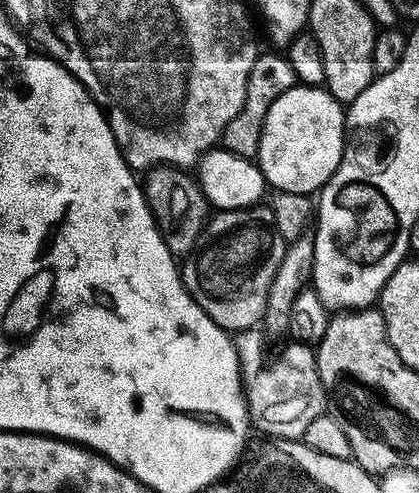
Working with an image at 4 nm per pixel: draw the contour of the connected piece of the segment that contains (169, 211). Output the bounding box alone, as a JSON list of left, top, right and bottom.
[143,165,207,257]

